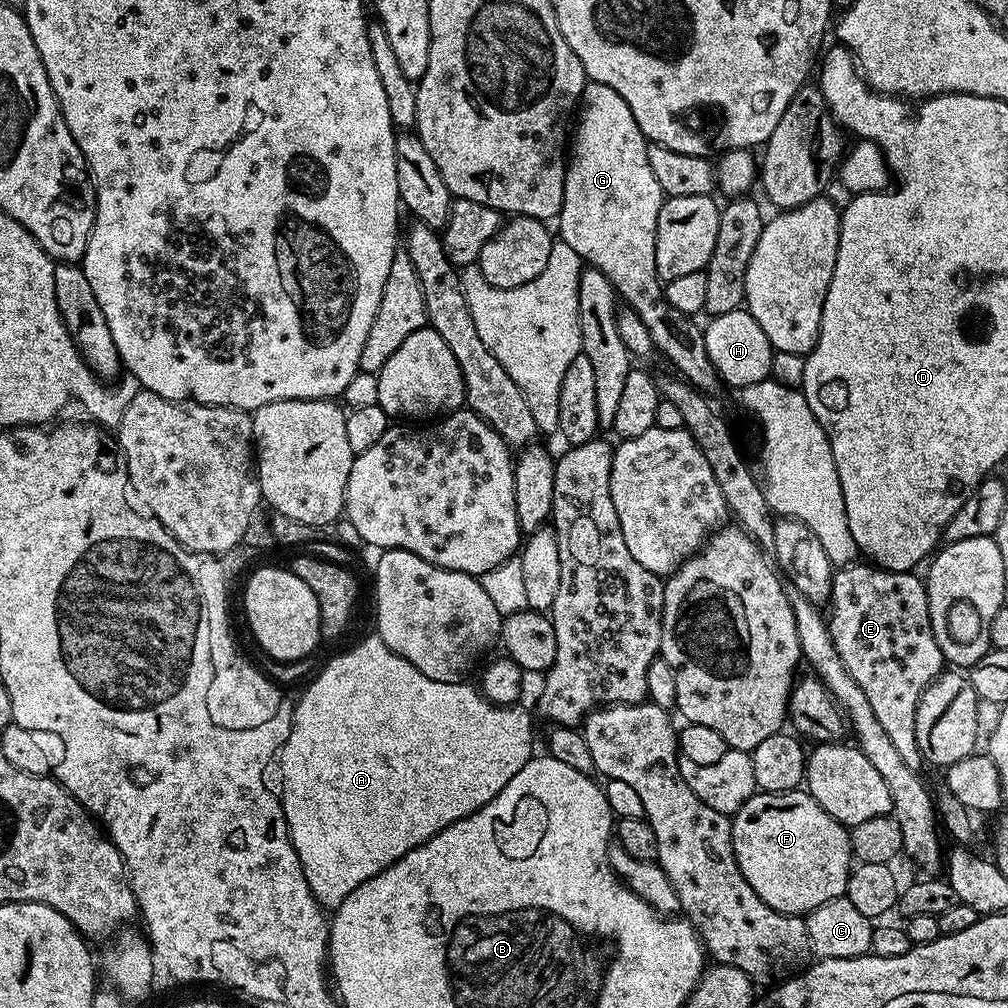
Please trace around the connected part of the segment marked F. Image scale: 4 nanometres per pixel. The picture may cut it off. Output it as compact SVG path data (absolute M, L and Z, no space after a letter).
M797 790L794 792L770 792L757 791L755 796L750 797L742 807L731 817L732 822L732 845L734 846L734 854L738 866L742 870L742 874L746 878L746 882L750 882L750 886L754 890L754 894L758 894L758 898L762 898L762 902L766 902L766 906L770 906L774 910L778 910L787 916L804 916L815 910L818 906L822 906L831 900L841 899L847 890L848 878L854 869L854 857L852 854L852 837L849 829L845 825L839 824L834 818L830 818L830 814L826 814L826 810L822 810L822 806L818 806L818 802L809 796L807 791Z

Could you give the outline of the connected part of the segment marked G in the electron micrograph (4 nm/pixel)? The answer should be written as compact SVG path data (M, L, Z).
M588 80L580 95L570 155L564 170L564 197L558 217L559 239L572 247L587 265L602 270L610 278L617 297L634 309L642 322L646 322L653 345L664 351L669 362L677 368L675 371L692 388L712 394L718 385L718 377L706 354L701 325L696 325L695 319L685 316L664 299L662 281L656 275L656 227L666 197L662 186L658 186L658 178L654 178L654 170L650 170L648 146L649 141L645 140L642 130L638 130L638 122L634 122L634 114L630 114L630 106L626 106L622 94L618 94L618 90L610 90L610 86L602 86L602 82Z

